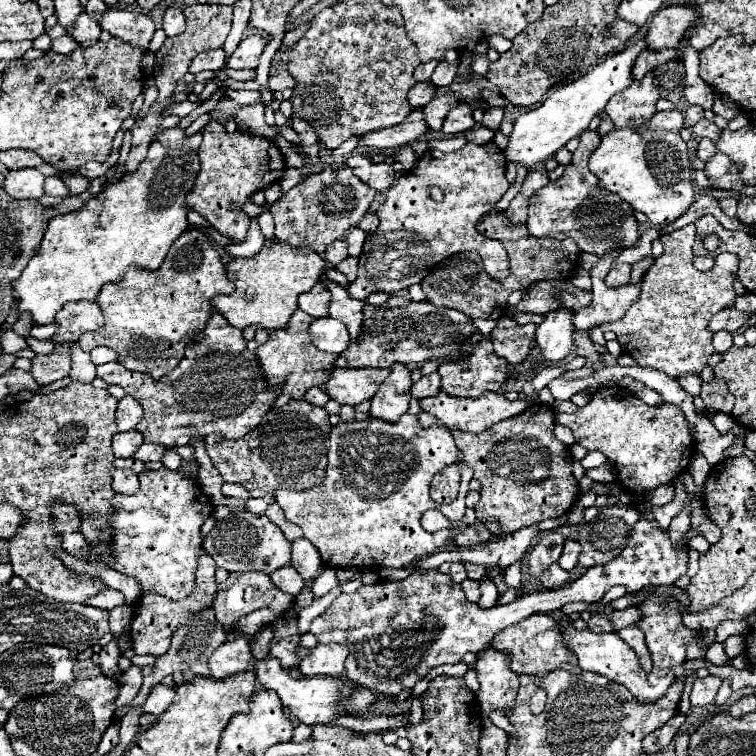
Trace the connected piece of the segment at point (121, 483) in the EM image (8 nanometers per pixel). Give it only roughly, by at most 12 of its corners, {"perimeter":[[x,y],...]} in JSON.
{"perimeter":[[115,469],[113,491],[133,495],[139,479],[133,469]]}

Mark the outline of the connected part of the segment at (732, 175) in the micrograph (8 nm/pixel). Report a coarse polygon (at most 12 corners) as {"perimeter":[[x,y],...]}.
{"perimeter":[[717,153],[705,163],[711,189],[741,191],[739,165]]}

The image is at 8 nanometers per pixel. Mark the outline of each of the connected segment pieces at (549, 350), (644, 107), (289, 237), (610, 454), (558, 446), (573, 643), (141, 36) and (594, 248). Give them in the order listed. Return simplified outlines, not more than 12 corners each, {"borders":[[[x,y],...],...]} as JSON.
{"borders":[[[547,313],[537,327],[539,361],[573,349],[573,313]],[[649,71],[605,107],[617,129],[653,117],[659,93]],[[351,169],[271,205],[275,237],[323,253],[375,197]],[[601,387],[557,424],[626,491],[675,481],[695,451],[683,411]],[[533,403],[475,435],[453,431],[479,475],[479,521],[509,535],[569,513],[579,483]],[[559,625],[581,669],[657,701],[671,675],[645,673],[617,633]],[[107,9],[101,29],[147,49],[155,33],[141,11]],[[583,133],[563,177],[531,197],[533,237],[603,257],[635,245],[631,205],[599,189]]]}

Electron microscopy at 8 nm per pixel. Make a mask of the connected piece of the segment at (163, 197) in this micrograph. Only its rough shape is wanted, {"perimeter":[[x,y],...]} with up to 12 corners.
{"perimeter":[[163,129],[143,163],[53,217],[13,281],[53,323],[189,229],[201,131]]}

